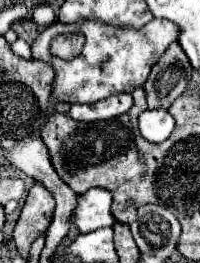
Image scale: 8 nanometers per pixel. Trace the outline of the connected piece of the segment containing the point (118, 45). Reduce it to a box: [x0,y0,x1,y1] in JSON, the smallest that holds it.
[32,19,178,103]

